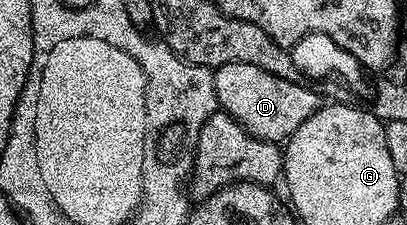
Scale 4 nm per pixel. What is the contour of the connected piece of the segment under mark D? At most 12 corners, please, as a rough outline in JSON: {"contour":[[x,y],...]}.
{"contour":[[258,66],[215,69],[217,105],[260,140],[286,142],[322,106]]}

